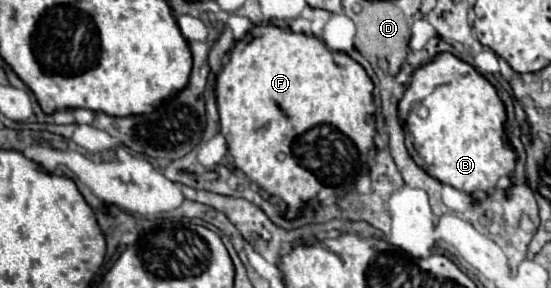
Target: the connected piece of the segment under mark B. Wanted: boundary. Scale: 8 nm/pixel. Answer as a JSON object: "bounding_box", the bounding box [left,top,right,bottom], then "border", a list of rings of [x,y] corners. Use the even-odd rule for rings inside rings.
{"bounding_box":[406,53,516,195],"border":[[[438,53],[432,63],[414,71],[408,89],[418,99],[406,119],[412,159],[418,167],[468,195],[478,189],[488,193],[498,179],[512,177],[516,151],[506,135],[506,107],[492,83],[472,65],[452,53]]]}

